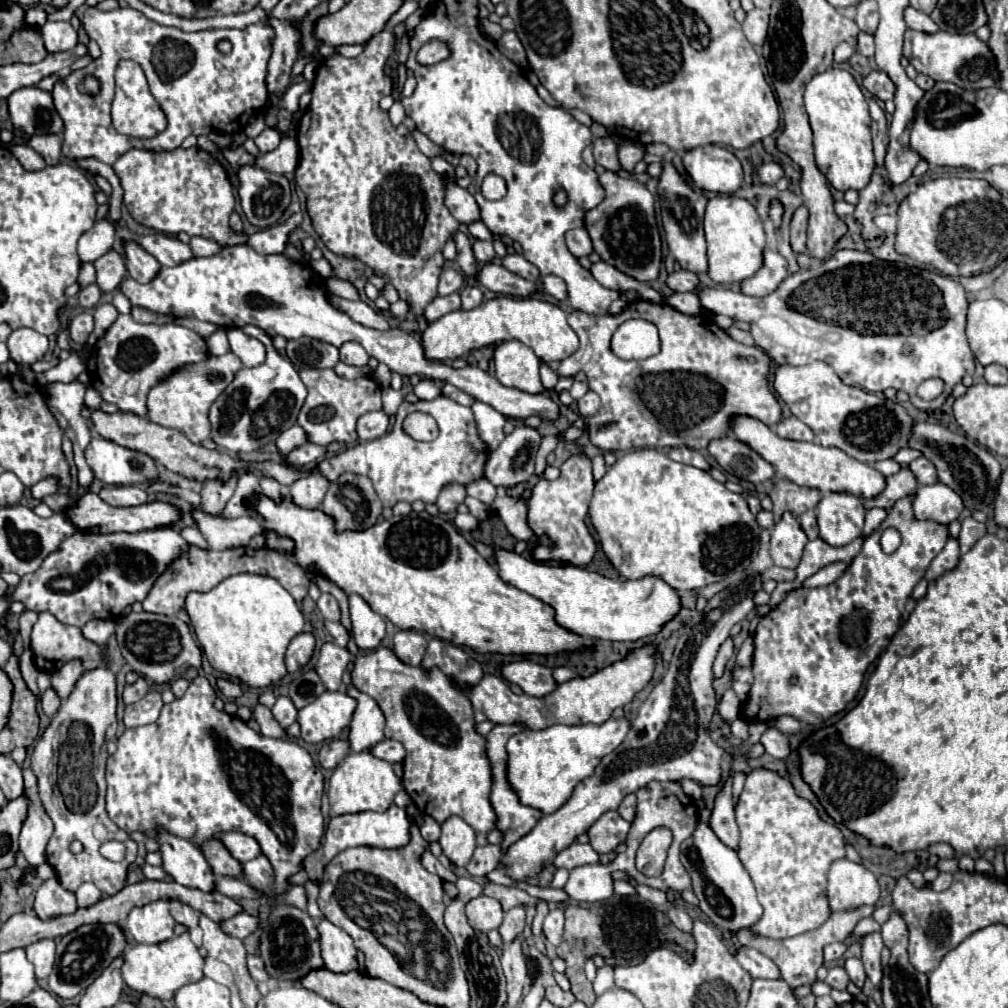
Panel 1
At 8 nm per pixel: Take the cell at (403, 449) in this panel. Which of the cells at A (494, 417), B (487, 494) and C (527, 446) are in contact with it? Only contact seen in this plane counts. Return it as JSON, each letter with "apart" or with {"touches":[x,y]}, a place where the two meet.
{"A":{"touches":[477,430]},"B":{"touches":[474,480]},"C":{"touches":[484,463]}}

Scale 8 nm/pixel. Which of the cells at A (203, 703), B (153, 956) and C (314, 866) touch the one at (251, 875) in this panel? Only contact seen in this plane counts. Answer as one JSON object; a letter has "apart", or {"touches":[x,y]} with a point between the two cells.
{"A":{"touches":[272,868]},"B":"apart","C":"apart"}

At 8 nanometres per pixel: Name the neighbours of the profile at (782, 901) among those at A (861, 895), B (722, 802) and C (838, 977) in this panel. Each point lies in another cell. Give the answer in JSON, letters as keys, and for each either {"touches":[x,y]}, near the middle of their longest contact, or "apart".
{"A":{"touches":[827,883]},"B":{"touches":[737,825]},"C":"apart"}

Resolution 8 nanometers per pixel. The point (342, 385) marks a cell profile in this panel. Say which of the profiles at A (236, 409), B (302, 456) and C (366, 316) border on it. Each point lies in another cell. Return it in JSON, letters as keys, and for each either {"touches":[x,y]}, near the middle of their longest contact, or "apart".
{"A":{"touches":[306,395]},"B":{"touches":[327,444]},"C":"apart"}

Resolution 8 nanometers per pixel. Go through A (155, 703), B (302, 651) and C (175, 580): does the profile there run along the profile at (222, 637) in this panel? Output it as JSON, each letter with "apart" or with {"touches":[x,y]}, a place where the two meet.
{"A":"apart","B":{"touches":[285,652]},"C":{"touches":[244,572]}}

